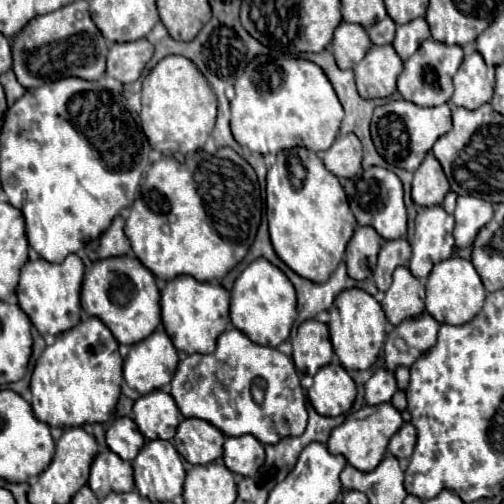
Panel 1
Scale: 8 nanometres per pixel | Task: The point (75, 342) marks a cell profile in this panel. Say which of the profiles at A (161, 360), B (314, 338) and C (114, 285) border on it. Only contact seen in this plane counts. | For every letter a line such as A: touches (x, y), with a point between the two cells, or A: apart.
A: touches (122, 370)
B: apart
C: touches (106, 326)

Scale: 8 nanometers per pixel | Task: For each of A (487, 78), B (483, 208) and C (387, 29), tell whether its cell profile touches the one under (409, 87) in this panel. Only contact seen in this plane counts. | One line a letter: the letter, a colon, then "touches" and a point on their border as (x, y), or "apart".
A: touches (453, 76)
B: apart
C: apart

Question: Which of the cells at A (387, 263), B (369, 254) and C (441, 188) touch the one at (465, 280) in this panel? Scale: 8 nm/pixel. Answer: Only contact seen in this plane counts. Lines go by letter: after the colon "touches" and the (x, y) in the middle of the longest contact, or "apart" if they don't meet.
A: apart
B: apart
C: apart

